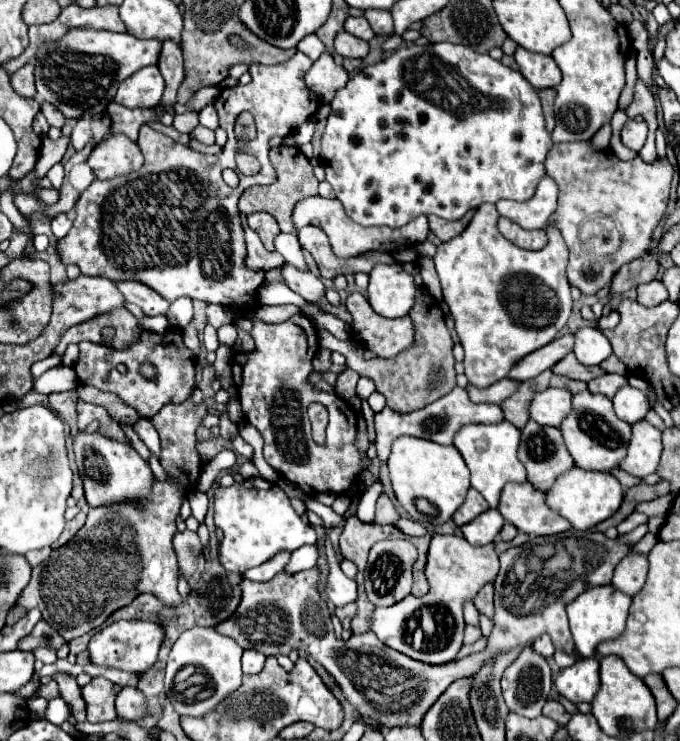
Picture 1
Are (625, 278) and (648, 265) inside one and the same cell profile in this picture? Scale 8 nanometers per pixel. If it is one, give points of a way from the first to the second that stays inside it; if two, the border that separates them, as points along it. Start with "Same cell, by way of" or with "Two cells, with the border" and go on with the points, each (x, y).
Same cell, by way of (635, 269)

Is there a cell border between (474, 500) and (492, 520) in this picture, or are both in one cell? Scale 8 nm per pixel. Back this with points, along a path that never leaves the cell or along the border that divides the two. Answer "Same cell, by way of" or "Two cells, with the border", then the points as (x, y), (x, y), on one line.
Two cells, with the border (460, 527), (476, 520), (477, 516), (490, 509)

